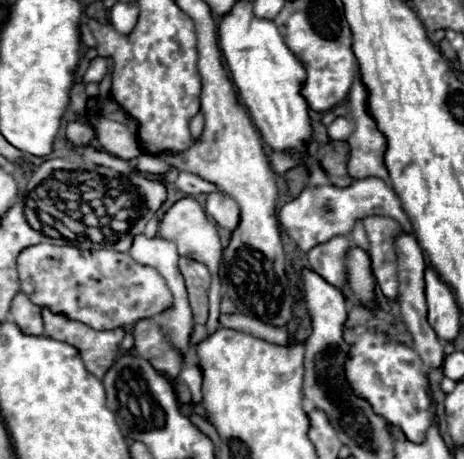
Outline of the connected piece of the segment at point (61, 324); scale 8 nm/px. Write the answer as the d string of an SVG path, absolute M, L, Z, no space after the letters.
M48 307L42 311L44 317L44 335L70 343L80 349L86 369L102 379L106 371L114 365L118 345L124 337L124 329L110 329L110 331L96 331L80 321L68 319L62 313L54 313Z

